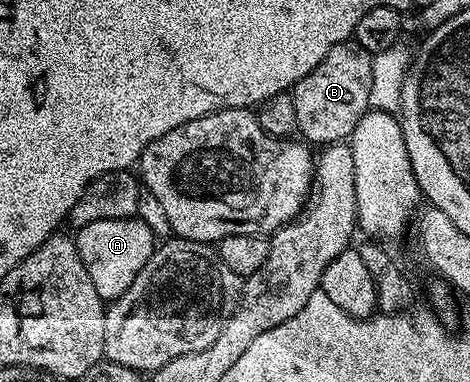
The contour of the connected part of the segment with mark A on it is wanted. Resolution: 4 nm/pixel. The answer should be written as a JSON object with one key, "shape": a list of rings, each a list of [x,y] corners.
{"shape":[[[142,217],[122,218],[121,220],[97,220],[93,224],[78,227],[74,235],[75,247],[85,264],[85,272],[89,272],[89,280],[93,280],[93,288],[97,288],[97,296],[104,300],[120,298],[133,284],[137,272],[145,268],[149,256],[157,245],[157,234],[149,228]]]}

